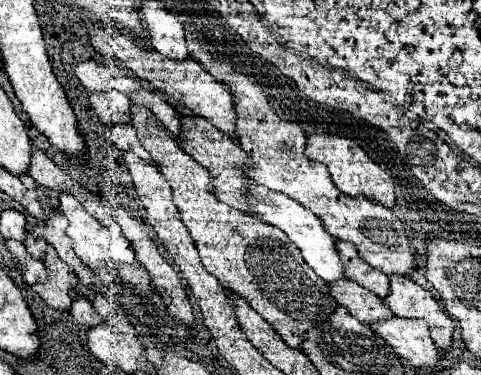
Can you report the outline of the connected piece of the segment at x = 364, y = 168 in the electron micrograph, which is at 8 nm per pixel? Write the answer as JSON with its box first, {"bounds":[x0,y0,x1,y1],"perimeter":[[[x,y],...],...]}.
{"bounds":[306,134,396,206],"perimeter":[[[310,134],[308,142],[306,142],[306,156],[310,160],[322,162],[328,168],[332,182],[336,184],[336,188],[342,194],[346,194],[346,196],[362,194],[370,200],[384,204],[384,206],[392,206],[396,202],[392,178],[352,138],[334,136],[334,134]]]}

